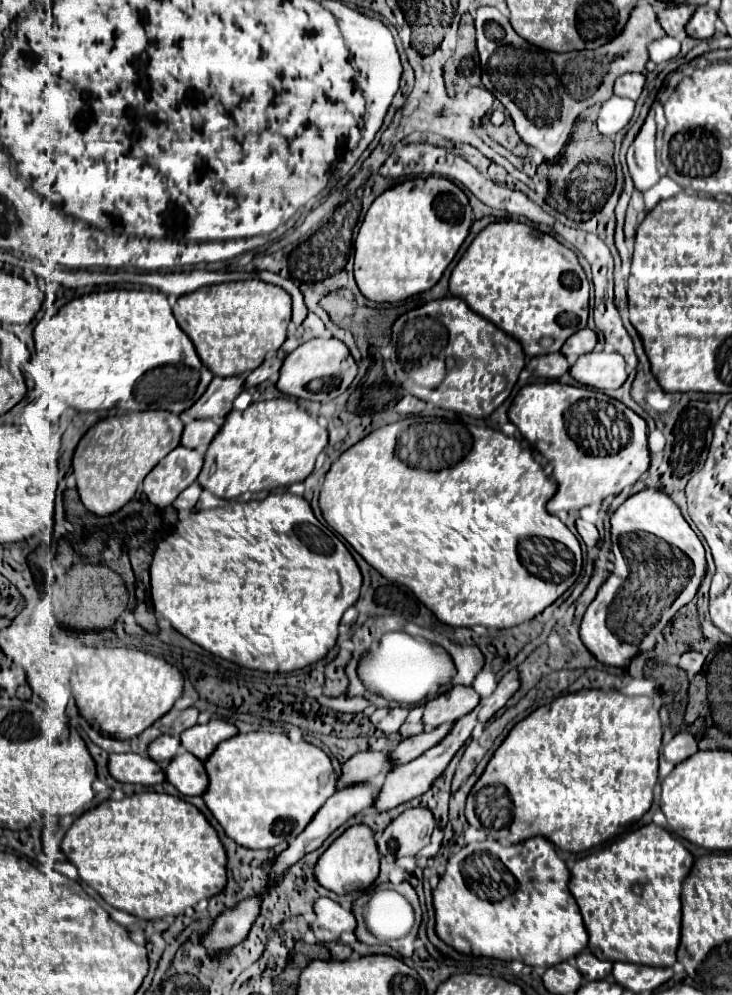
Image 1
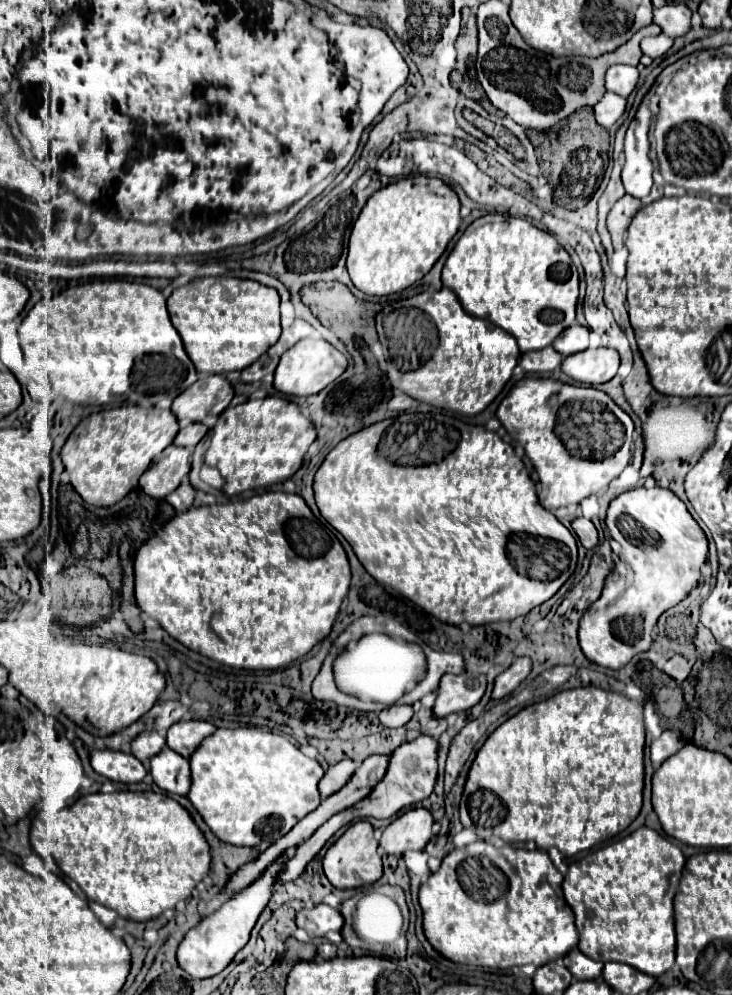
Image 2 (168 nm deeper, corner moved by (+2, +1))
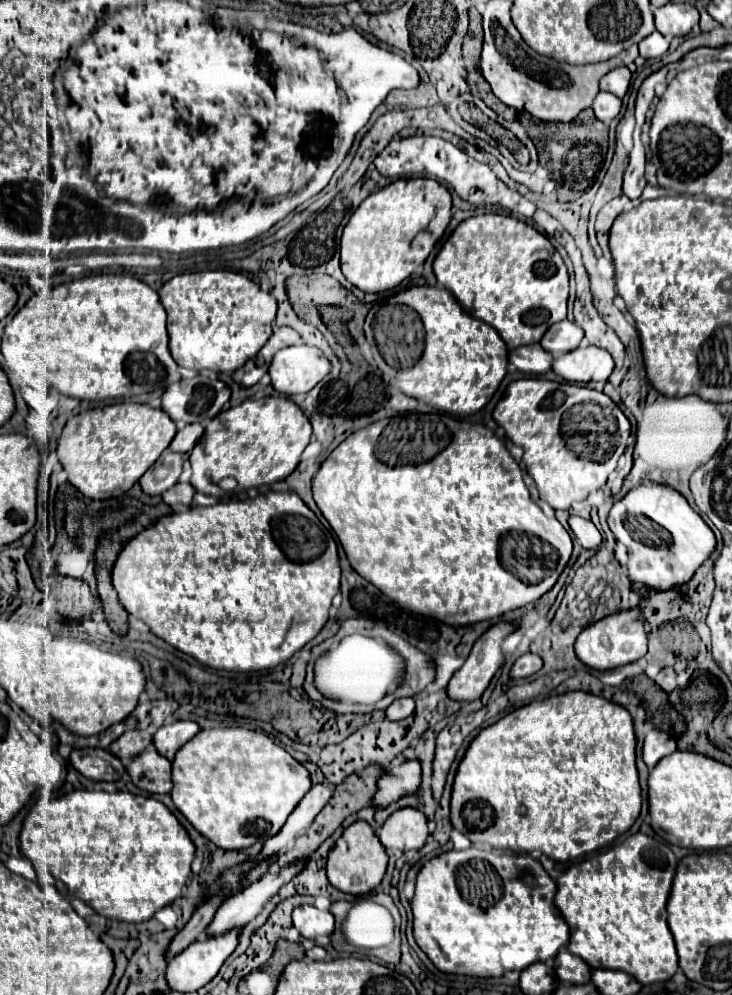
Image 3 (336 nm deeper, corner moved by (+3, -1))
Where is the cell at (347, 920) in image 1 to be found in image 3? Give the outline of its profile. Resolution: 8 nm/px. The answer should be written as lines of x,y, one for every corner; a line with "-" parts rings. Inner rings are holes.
298,906
292,918
294,918
294,928
304,938
314,940
316,936
322,936
322,934
330,936
334,932
334,916
314,906

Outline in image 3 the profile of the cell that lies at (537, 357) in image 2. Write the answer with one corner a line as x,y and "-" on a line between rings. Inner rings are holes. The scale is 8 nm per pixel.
540,344
520,346
508,354
508,360
524,374
546,374
552,370
552,354
542,350

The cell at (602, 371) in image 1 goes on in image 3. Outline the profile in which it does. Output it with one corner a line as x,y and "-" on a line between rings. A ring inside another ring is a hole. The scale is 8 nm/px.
582,346
556,358
552,370
568,382
586,384
590,380
608,380
614,370
614,360
604,348

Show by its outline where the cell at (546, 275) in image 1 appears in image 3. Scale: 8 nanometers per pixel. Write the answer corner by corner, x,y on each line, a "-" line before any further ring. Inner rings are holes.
480,214
464,220
444,242
442,250
434,260
434,274
438,278
438,284
444,286
448,292
452,292
454,298
470,316
490,324
502,336
502,340
510,350
540,342
542,334
546,334
546,330
552,324
566,320
566,306
570,292
568,282
562,284
564,278
568,280
566,264
552,244
538,244
538,238
546,236
520,220
516,226
516,218
502,214

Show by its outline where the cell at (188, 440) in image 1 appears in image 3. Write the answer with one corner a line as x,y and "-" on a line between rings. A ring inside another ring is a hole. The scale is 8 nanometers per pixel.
188,424
182,430
178,430
178,434
174,436
170,444
170,450
172,452
192,452
192,448
198,444
202,434
204,434
202,424

